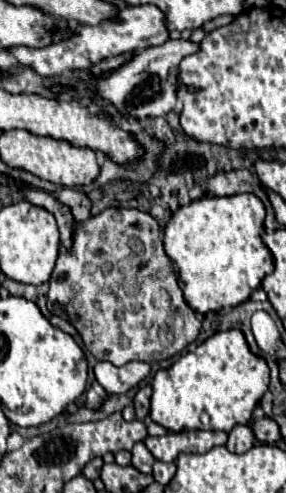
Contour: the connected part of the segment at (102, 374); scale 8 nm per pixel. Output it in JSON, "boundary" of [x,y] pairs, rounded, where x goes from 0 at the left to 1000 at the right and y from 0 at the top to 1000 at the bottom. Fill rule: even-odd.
{"boundary":[[[388,734],[332,738],[332,767],[381,799],[430,799],[472,787],[500,767],[521,763],[528,742],[514,734],[451,734],[437,742],[395,742]]]}

